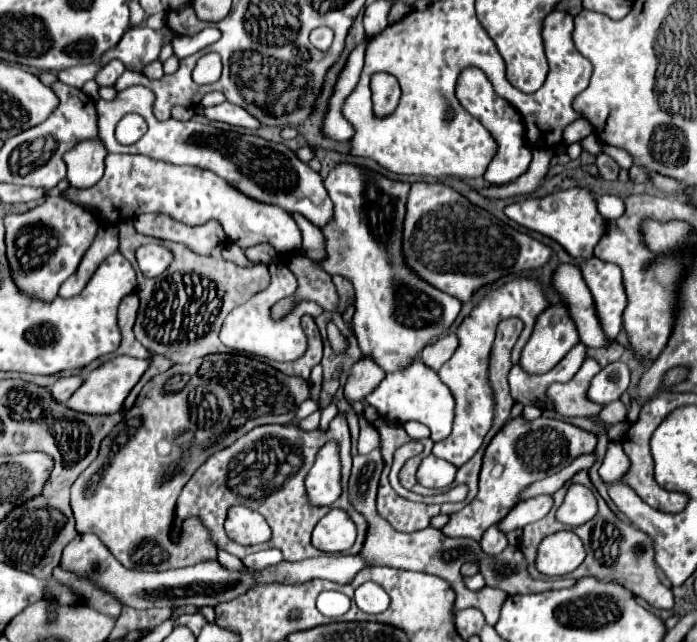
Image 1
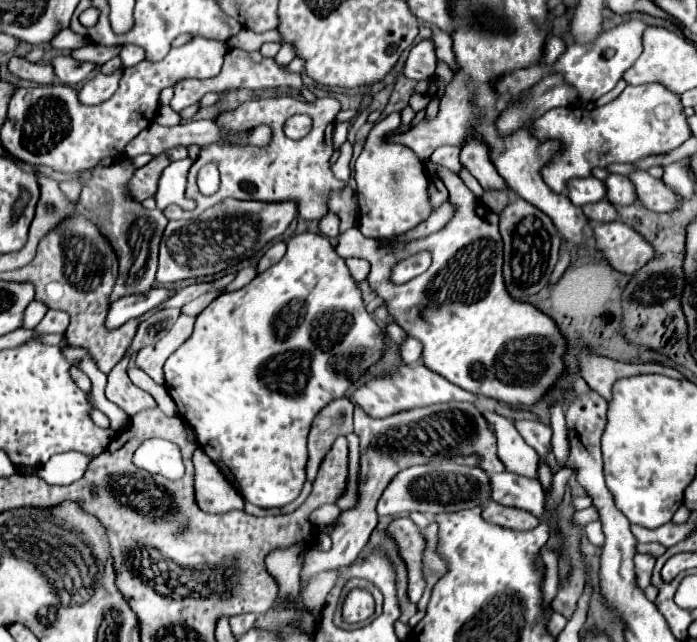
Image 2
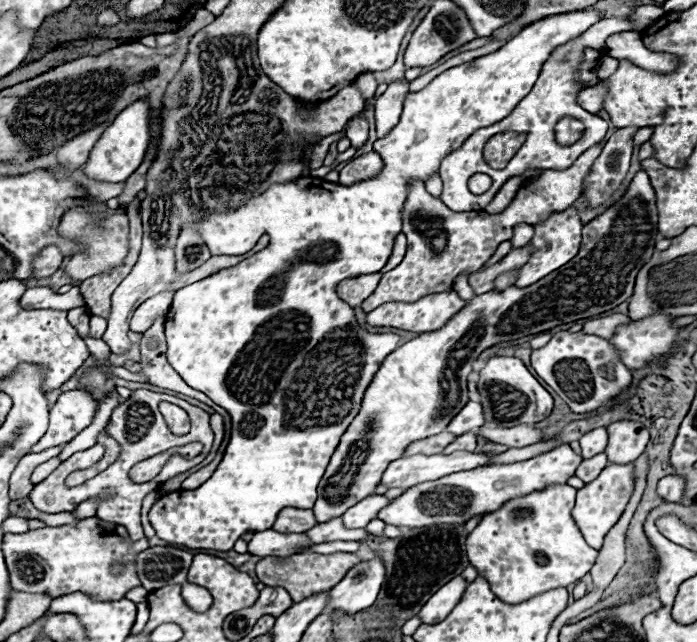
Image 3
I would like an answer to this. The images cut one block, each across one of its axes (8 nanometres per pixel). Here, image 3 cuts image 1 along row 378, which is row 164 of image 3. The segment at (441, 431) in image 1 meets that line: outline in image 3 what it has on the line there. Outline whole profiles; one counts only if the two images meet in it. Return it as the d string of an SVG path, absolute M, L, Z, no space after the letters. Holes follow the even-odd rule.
M576 10L542 18L510 38L500 50L454 66L436 76L424 90L410 92L400 122L386 138L374 142L374 150L384 162L384 168L374 178L342 186L326 182L324 178L302 176L292 182L272 184L236 208L210 212L196 220L194 226L212 254L244 254L262 234L270 236L270 244L232 268L180 288L166 316L170 366L184 382L230 412L232 436L210 480L196 490L176 490L156 500L150 510L150 522L158 538L176 546L226 552L242 534L272 528L282 508L294 506L308 510L314 506L318 482L324 476L340 436L358 414L368 384L384 358L402 344L402 338L396 334L374 336L364 330L358 332L354 308L342 304L336 296L336 284L348 276L382 270L396 236L402 232L402 206L408 198L410 184L414 180L426 182L438 174L440 162L460 148L472 132L506 118L532 90L550 54L558 46L580 38L598 20L600 14L596 10Z

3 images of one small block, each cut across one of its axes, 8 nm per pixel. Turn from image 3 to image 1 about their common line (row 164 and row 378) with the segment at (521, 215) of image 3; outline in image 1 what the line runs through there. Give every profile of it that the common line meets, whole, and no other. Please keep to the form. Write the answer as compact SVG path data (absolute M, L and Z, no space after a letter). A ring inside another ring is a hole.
M588 356L570 382L550 384L548 390L546 390L546 396L550 398L554 410L562 416L592 416L592 414L598 414L602 410L602 406L596 406L594 402L588 402L588 398L584 398L584 394L588 390L588 382L598 372L600 372L600 364L594 358Z

